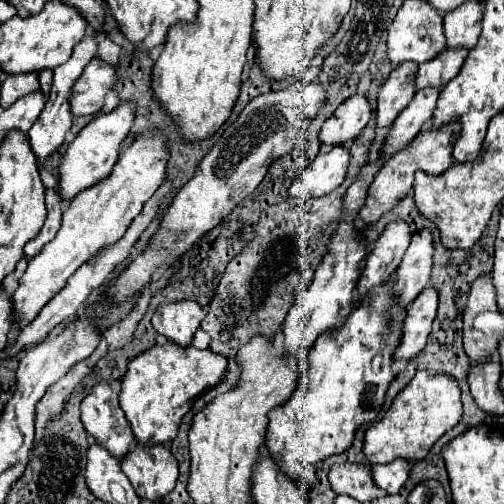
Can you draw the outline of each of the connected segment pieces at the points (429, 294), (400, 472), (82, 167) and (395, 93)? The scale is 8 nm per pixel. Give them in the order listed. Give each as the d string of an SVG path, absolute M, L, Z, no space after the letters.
M425 287L421 295L407 307L407 317L403 323L403 339L395 351L395 359L413 359L427 343L431 333L431 323L437 315L439 295L435 287Z
M395 459L393 463L385 463L385 465L373 465L373 479L375 483L385 489L389 495L399 493L399 489L403 487L403 483L409 477L409 463L405 459Z
M121 103L109 113L95 115L93 121L79 131L79 135L69 145L69 149L61 161L61 169L59 169L61 179L59 179L59 187L57 187L61 199L71 201L79 191L95 185L97 181L101 181L103 177L107 177L111 173L113 165L117 163L119 149L133 127L133 121L135 121L133 103Z
M401 63L383 83L377 97L377 127L389 127L395 117L411 103L415 95L413 75L417 75L417 63Z

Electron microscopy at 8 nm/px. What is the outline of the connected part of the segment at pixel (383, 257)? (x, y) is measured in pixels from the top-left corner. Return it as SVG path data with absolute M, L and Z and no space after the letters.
M391 221L373 243L371 253L365 259L365 269L357 283L359 297L363 297L371 287L379 285L399 267L403 253L411 241L411 227L405 221Z

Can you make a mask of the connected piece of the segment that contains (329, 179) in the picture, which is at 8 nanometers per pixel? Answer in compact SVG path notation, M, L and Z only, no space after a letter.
M331 147L329 151L321 151L315 161L311 161L303 173L295 179L289 193L301 197L303 201L311 197L321 197L331 193L345 179L349 165L349 149Z

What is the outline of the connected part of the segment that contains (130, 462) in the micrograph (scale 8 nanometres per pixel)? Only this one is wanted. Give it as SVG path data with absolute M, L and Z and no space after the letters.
M137 443L125 459L121 459L121 469L129 477L141 499L159 501L169 491L173 491L179 469L177 459L165 445L141 445Z

